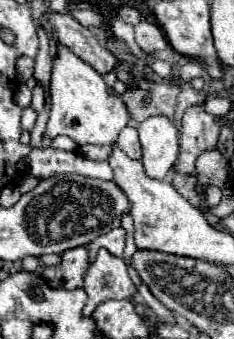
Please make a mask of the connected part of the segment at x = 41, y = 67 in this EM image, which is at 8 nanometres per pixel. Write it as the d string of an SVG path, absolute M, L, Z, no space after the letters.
M38 29L40 37L40 51L36 55L36 67L34 67L34 77L44 85L44 95L50 95L50 73L52 73L52 59L48 55L48 37L44 29Z

